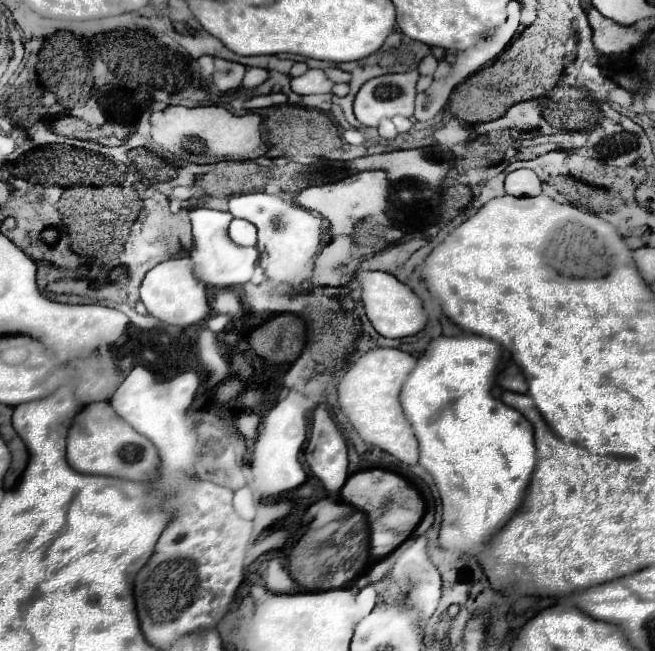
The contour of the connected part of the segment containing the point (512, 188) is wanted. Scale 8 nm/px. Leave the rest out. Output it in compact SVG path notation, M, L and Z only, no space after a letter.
M517 169L507 173L505 193L513 197L535 197L541 193L541 181L531 169Z

